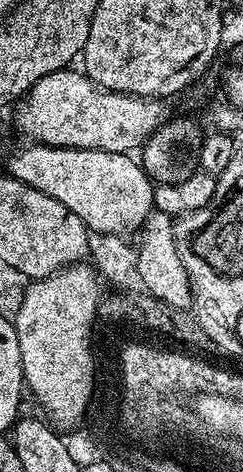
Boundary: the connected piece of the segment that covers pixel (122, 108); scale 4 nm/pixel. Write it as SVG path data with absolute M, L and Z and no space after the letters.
M74 67L44 75L17 102L18 129L23 138L40 145L95 149L113 153L141 150L150 136L168 120L167 102L156 97L132 97L100 87Z

